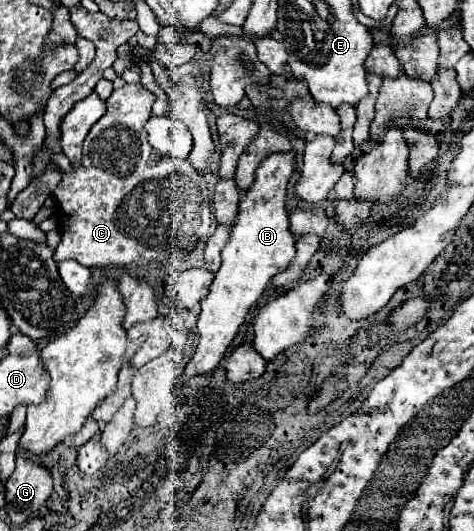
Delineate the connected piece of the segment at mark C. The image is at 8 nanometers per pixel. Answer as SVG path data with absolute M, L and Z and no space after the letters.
M125 85L121 89L115 89L111 93L111 97L107 99L107 113L105 117L101 117L101 121L97 121L97 125L93 125L93 129L89 131L89 135L83 141L83 159L81 159L81 169L73 169L71 173L63 173L61 183L57 185L57 189L53 191L55 199L57 199L57 209L59 209L59 231L61 231L61 243L55 249L55 261L67 261L67 259L75 259L85 267L119 267L123 271L133 271L137 277L147 277L149 269L167 269L167 267L177 267L179 271L183 271L189 253L197 247L199 239L205 237L209 233L211 227L211 205L209 205L209 197L207 197L207 183L203 179L203 175L199 175L193 165L189 161L183 159L171 159L171 157L161 157L161 153L157 153L149 141L147 141L147 133L143 129L145 121L149 121L151 117L151 107L155 103L155 95L149 93L147 89L139 87L139 85Z

